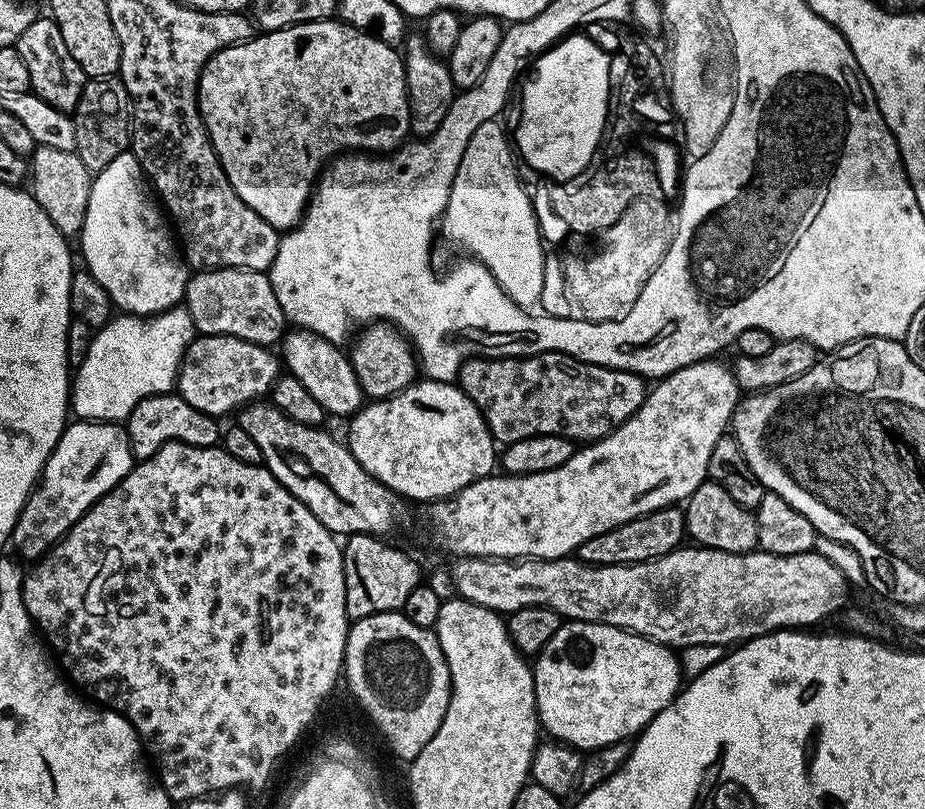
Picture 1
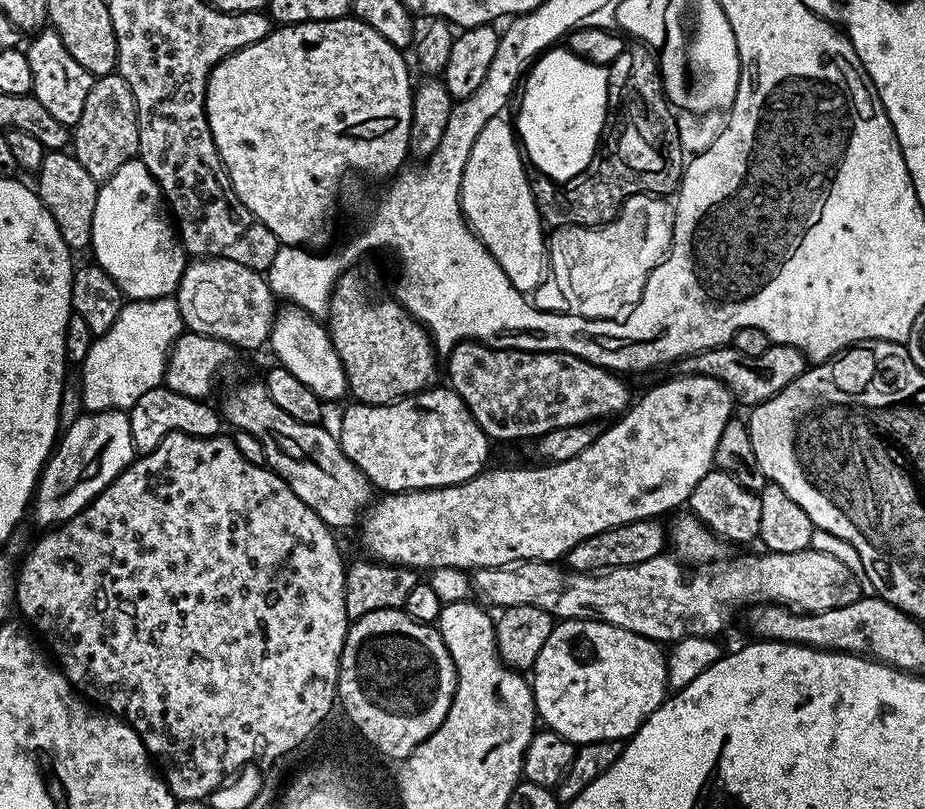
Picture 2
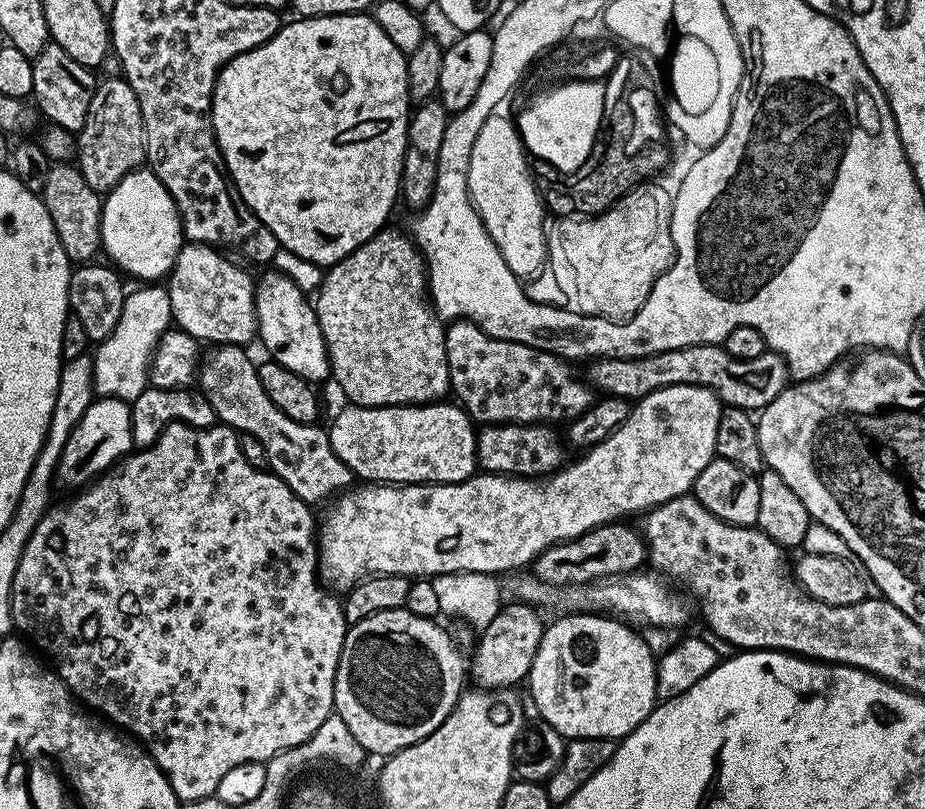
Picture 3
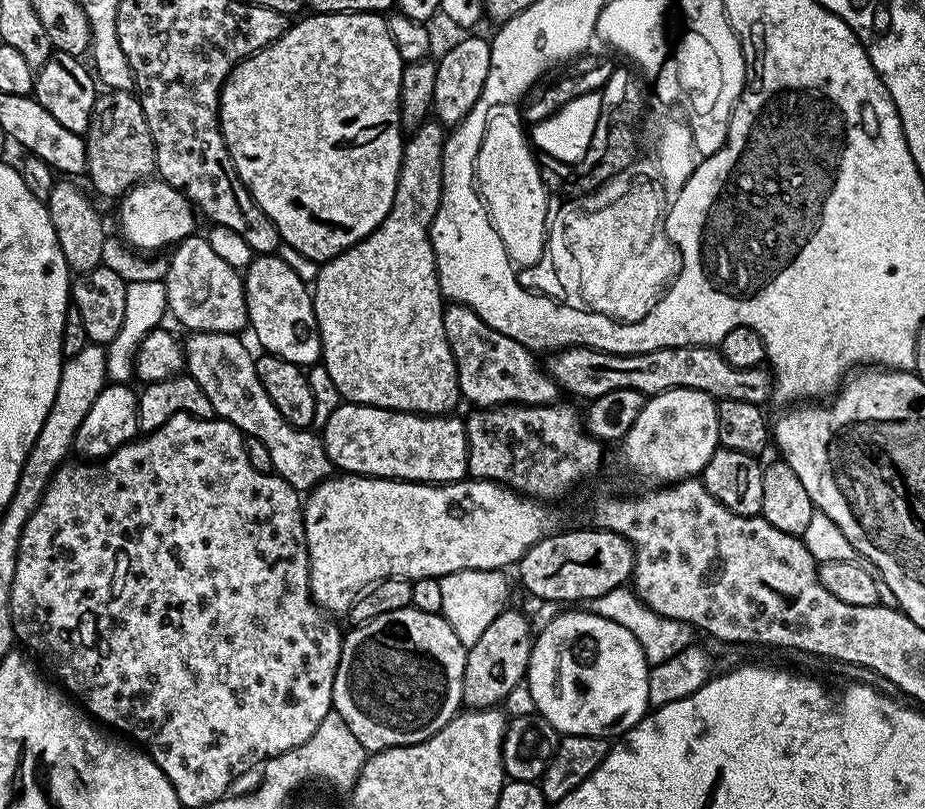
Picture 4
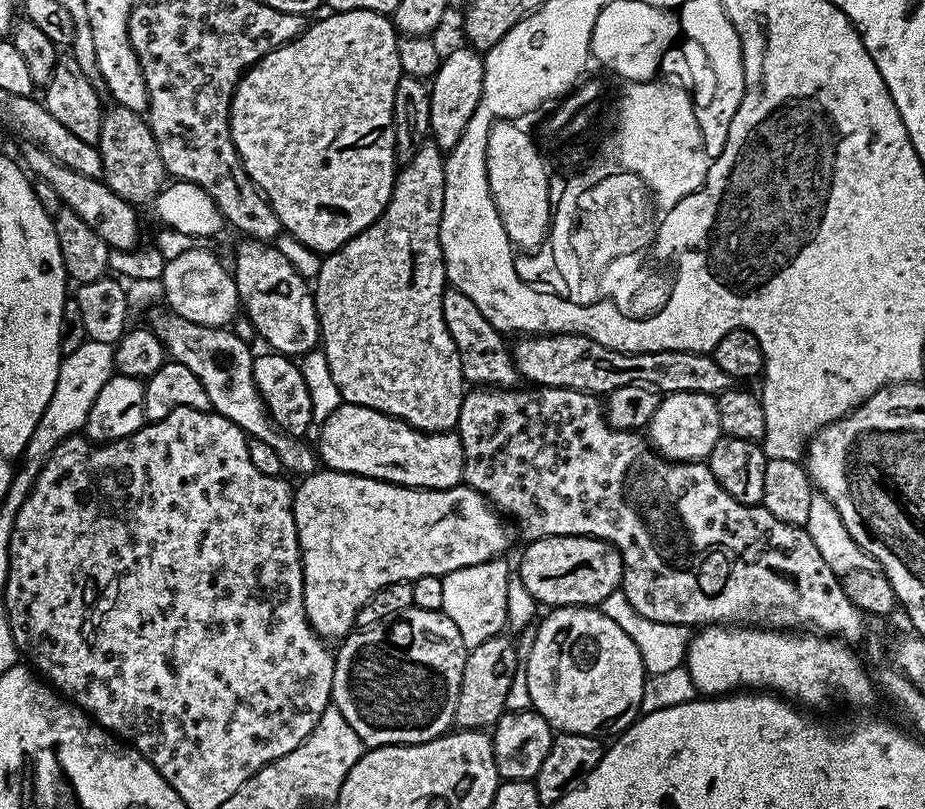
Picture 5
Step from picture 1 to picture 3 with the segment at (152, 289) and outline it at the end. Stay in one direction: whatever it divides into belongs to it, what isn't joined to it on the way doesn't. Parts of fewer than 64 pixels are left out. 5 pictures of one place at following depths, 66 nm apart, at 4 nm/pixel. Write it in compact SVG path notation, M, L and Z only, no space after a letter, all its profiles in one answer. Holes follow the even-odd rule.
M147 166L135 168L118 186L111 188L100 205L100 242L103 255L108 255L113 265L121 273L129 272L140 282L160 282L171 273L180 249L184 247L184 224L180 221L180 211L171 194L158 182L158 178Z

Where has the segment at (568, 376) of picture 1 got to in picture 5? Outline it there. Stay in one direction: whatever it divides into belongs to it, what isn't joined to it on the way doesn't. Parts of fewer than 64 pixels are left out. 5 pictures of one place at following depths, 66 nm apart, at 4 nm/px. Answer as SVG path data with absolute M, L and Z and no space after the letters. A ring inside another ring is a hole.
M448 286L442 294L442 318L446 318L446 330L450 330L450 338L454 338L454 346L462 362L462 374L465 381L472 386L489 388L514 388L518 384L516 363L512 361L509 341L494 327L462 294L462 290Z

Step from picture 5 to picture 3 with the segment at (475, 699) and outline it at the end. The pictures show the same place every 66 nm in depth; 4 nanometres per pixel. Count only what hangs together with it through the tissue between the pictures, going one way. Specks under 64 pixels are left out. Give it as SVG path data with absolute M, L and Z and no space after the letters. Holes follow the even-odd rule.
M519 602L505 603L494 615L494 620L479 633L480 642L476 646L474 660L470 662L470 676L476 679L475 683L482 688L512 688L516 683L527 681L528 672L532 669L534 654L544 637L546 620L541 613L531 604Z

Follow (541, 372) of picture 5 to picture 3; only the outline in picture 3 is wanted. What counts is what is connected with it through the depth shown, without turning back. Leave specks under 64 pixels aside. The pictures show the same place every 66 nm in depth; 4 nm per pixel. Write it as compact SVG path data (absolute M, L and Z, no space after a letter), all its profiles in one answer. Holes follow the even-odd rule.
M695 344L682 346L678 350L666 350L653 356L605 356L591 361L586 379L600 394L621 396L623 400L635 402L649 396L654 390L666 386L702 386L709 388L721 402L730 408L741 408L756 414L782 390L789 387L788 362L777 352L766 350L758 358L734 358L718 344Z

